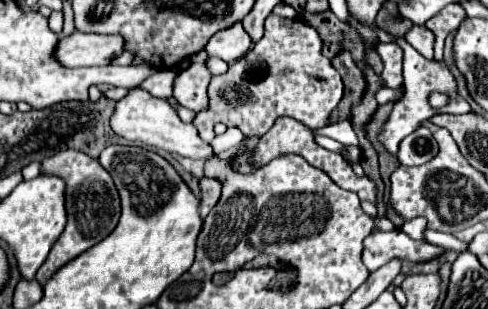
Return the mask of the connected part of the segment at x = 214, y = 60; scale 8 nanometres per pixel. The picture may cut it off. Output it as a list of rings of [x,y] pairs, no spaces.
[[[208,57],[208,59],[206,59],[206,69],[210,71],[212,77],[216,77],[216,75],[226,73],[228,65],[226,65],[222,59],[218,59],[218,57]]]

